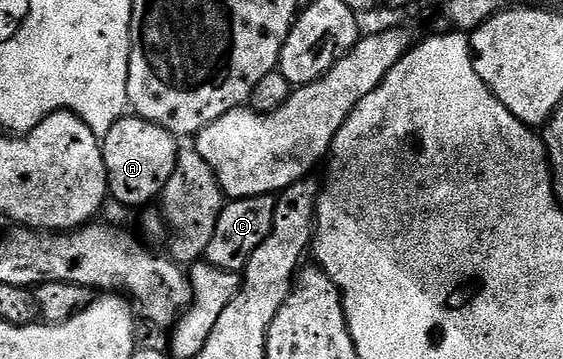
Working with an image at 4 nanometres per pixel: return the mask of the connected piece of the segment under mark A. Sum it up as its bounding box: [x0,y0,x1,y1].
[101,115,180,207]

